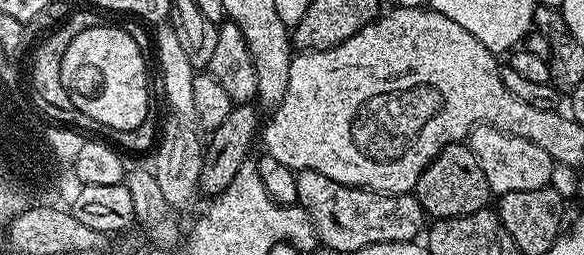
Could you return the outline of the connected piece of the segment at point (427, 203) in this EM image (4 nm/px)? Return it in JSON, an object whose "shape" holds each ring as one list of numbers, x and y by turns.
{"shape":[[460,142,441,149,437,158,421,174,413,195,428,217,444,220,473,214,488,207,490,200,487,199,492,199,493,193,489,182,485,182,485,170,481,170,481,162,477,162,466,143]]}

